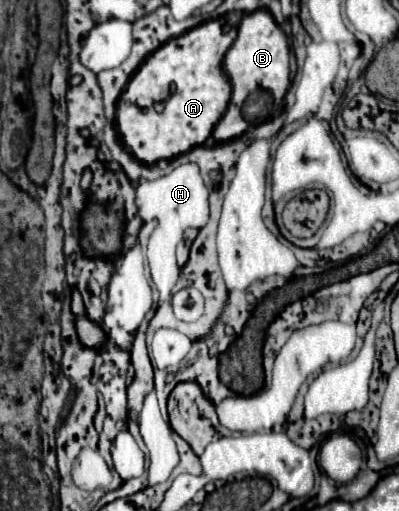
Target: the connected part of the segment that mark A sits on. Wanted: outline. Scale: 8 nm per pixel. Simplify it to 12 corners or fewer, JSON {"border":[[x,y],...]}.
{"border":[[226,19],[156,49],[117,104],[142,163],[202,145],[230,101]]}

